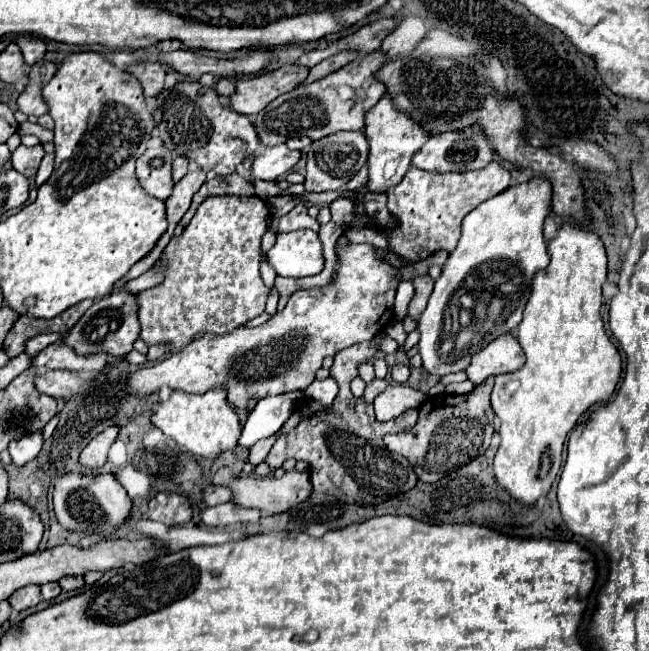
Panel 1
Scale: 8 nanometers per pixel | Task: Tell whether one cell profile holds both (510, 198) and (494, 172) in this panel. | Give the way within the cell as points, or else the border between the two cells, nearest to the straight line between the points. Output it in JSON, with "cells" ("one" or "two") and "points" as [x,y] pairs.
{"cells":"two","points":[[451,251],[455,249],[459,242],[463,219],[483,201],[496,197],[510,186]]}

